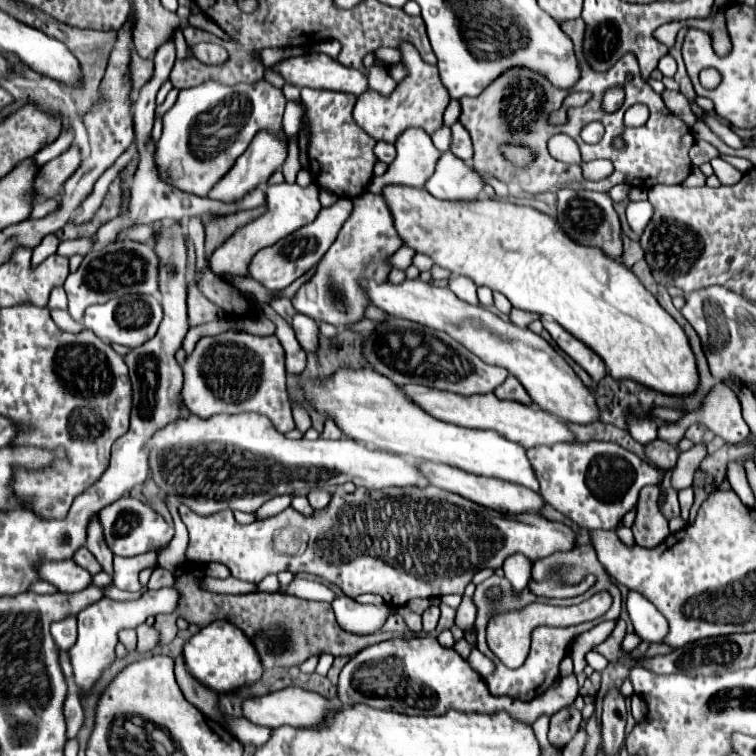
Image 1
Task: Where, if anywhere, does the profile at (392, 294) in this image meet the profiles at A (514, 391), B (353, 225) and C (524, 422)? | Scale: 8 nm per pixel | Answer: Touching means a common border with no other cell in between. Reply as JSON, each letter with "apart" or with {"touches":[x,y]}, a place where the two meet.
{"A":{"touches":[522,386]},"B":{"touches":[364,290]},"C":{"touches":[549,412]}}

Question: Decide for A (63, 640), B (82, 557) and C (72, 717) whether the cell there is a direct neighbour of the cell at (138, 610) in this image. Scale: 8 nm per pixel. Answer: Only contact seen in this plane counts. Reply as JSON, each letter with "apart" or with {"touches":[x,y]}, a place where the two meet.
{"A":{"touches":[77,634]},"B":"apart","C":{"touches":[76,686]}}

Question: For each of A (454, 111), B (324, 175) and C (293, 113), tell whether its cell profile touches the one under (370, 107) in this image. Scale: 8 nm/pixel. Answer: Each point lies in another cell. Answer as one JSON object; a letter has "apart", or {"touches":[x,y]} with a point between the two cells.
{"A":{"touches":[444,111]},"B":{"touches":[359,124]},"C":"apart"}

